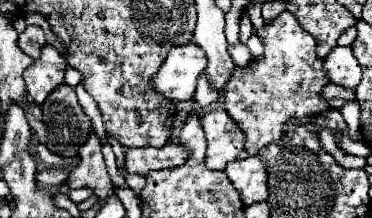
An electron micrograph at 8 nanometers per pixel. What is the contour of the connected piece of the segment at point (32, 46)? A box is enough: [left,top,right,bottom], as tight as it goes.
[17,26,47,60]

